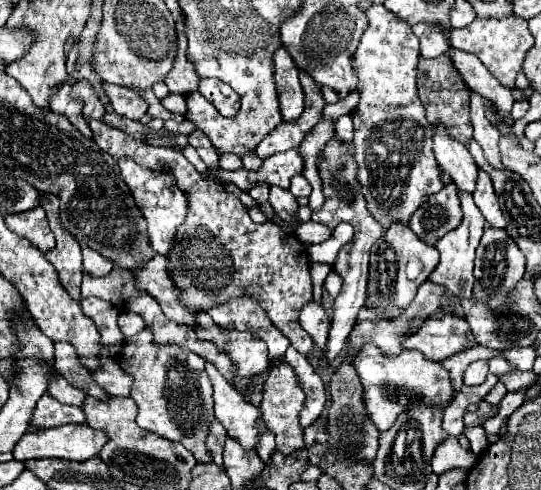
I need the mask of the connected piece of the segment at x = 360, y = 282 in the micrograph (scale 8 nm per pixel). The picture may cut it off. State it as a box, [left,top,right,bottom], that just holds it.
[312,139,384,361]

